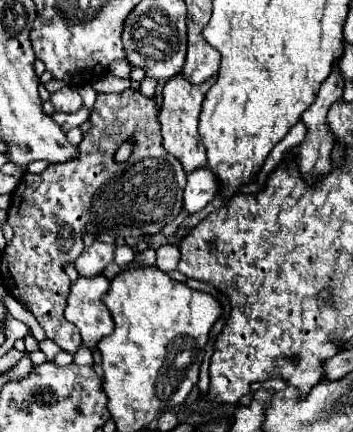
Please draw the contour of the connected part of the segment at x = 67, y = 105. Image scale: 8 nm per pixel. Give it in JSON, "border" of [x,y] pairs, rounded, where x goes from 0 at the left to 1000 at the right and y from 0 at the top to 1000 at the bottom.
{"border":[[[181,201],[164,215],[147,215],[142,234],[153,238],[159,257],[176,257],[176,262],[215,262],[232,248],[232,229],[221,211],[204,201]]]}

